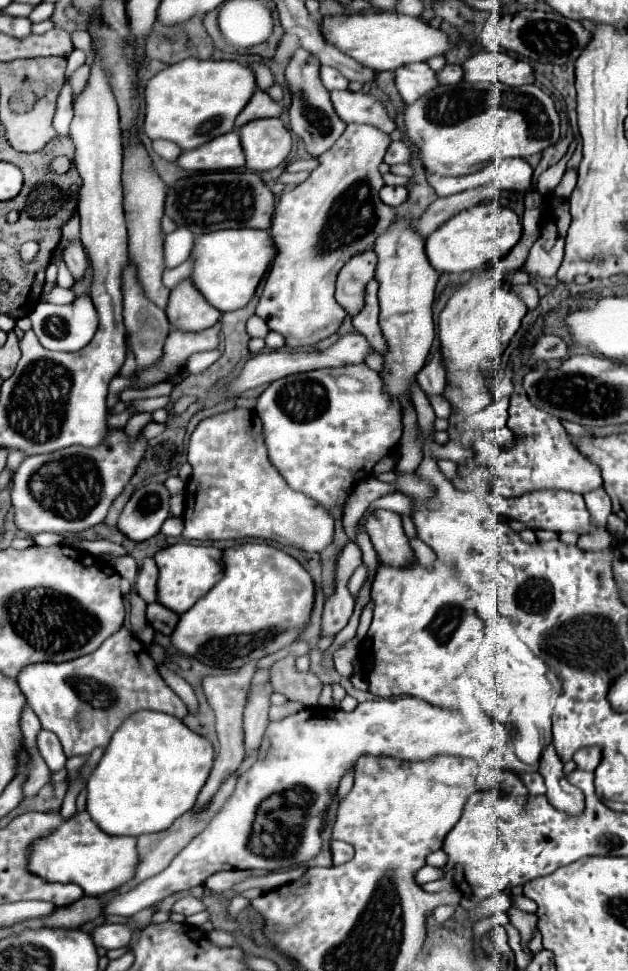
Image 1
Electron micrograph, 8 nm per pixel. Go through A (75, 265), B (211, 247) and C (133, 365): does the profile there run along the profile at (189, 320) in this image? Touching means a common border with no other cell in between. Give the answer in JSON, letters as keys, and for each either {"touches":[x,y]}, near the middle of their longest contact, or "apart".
{"A":"apart","B":{"touches":[204,296]},"C":{"touches":[167,319]}}

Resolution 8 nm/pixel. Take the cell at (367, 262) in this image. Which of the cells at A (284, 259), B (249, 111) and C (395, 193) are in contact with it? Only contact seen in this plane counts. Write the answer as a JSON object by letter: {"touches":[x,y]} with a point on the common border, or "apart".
{"A":{"touches":[336,280]},"B":"apart","C":"apart"}

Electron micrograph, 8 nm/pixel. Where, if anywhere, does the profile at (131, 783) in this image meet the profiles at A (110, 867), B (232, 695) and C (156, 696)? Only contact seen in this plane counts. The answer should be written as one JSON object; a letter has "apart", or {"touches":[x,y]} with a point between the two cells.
{"A":{"touches":[103,830]},"B":{"touches":[205,782]},"C":{"touches":[140,710]}}

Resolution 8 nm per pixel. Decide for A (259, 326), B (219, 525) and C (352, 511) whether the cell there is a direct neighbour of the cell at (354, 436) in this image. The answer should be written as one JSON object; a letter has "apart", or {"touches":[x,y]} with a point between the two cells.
{"A":"apart","B":{"touches":[283,476]},"C":{"touches":[360,481]}}

